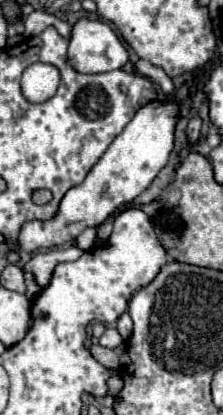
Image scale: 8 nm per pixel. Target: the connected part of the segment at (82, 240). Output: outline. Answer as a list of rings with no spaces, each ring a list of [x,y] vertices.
[[[85,229],[85,231],[77,237],[77,247],[89,251],[89,249],[95,245],[95,235],[97,235],[95,229]]]

